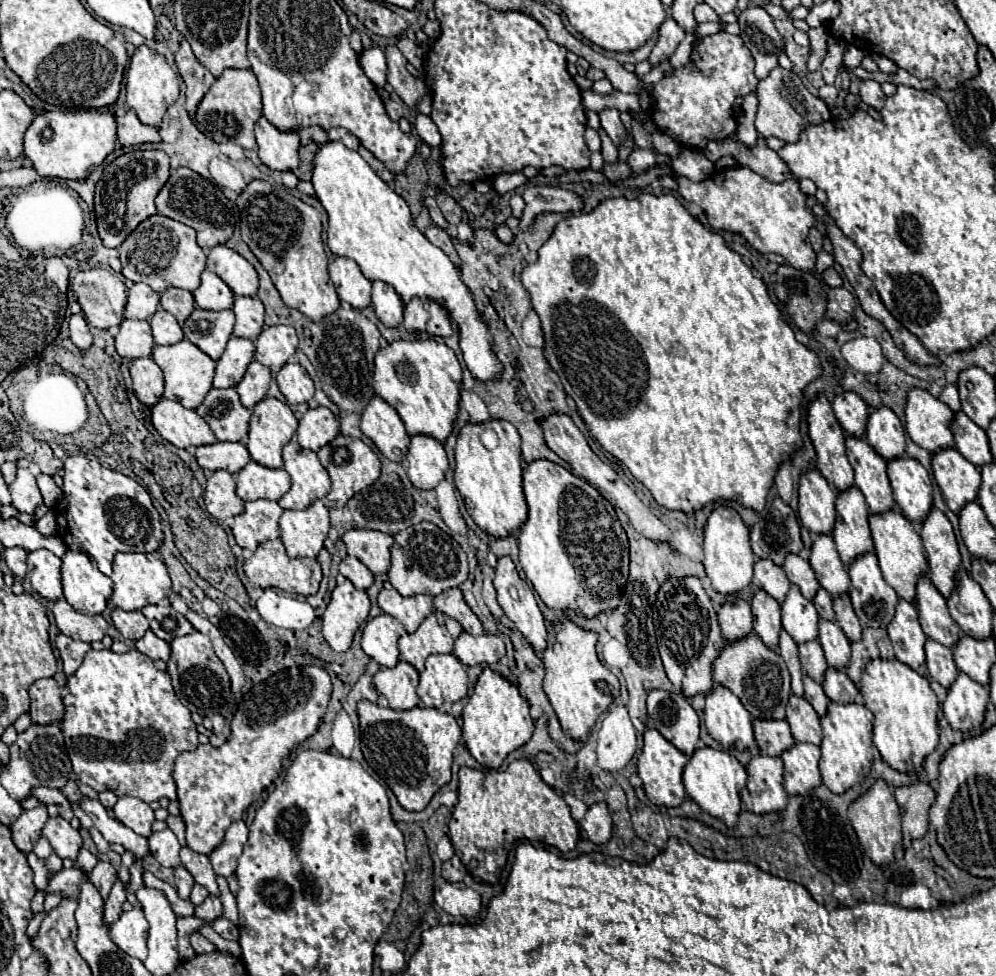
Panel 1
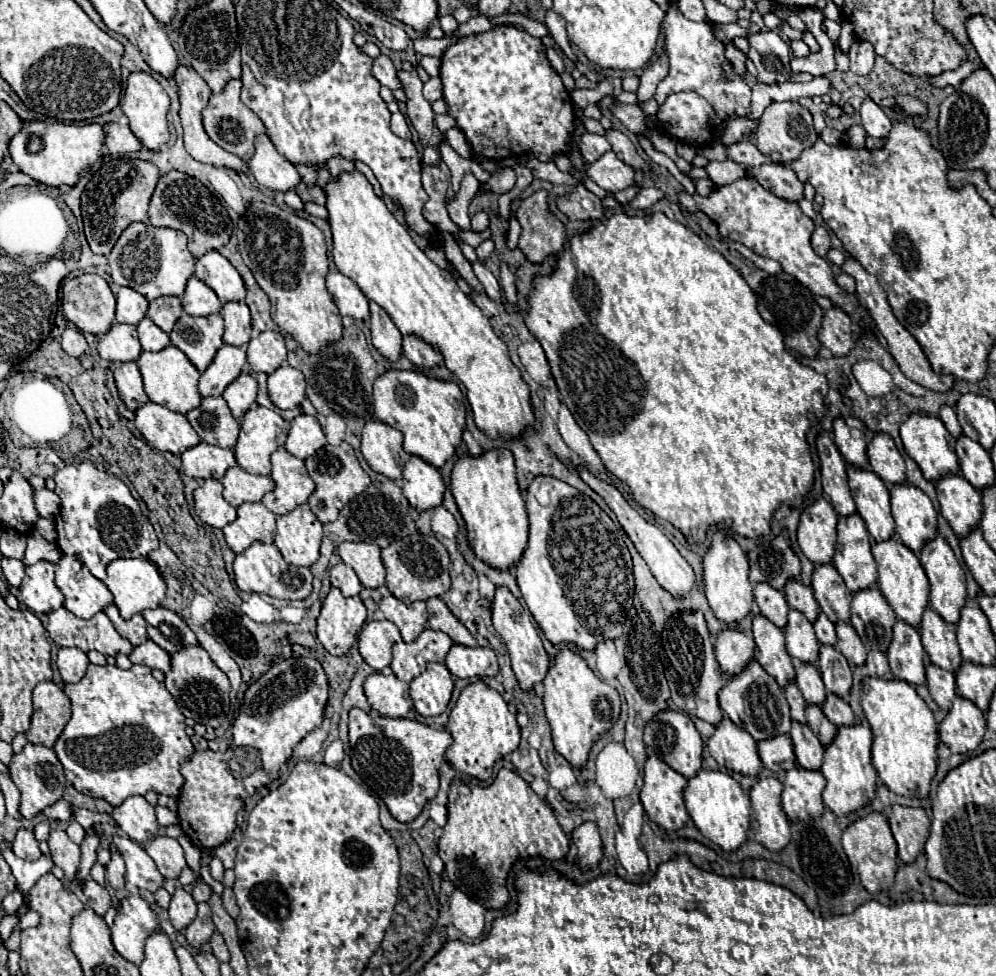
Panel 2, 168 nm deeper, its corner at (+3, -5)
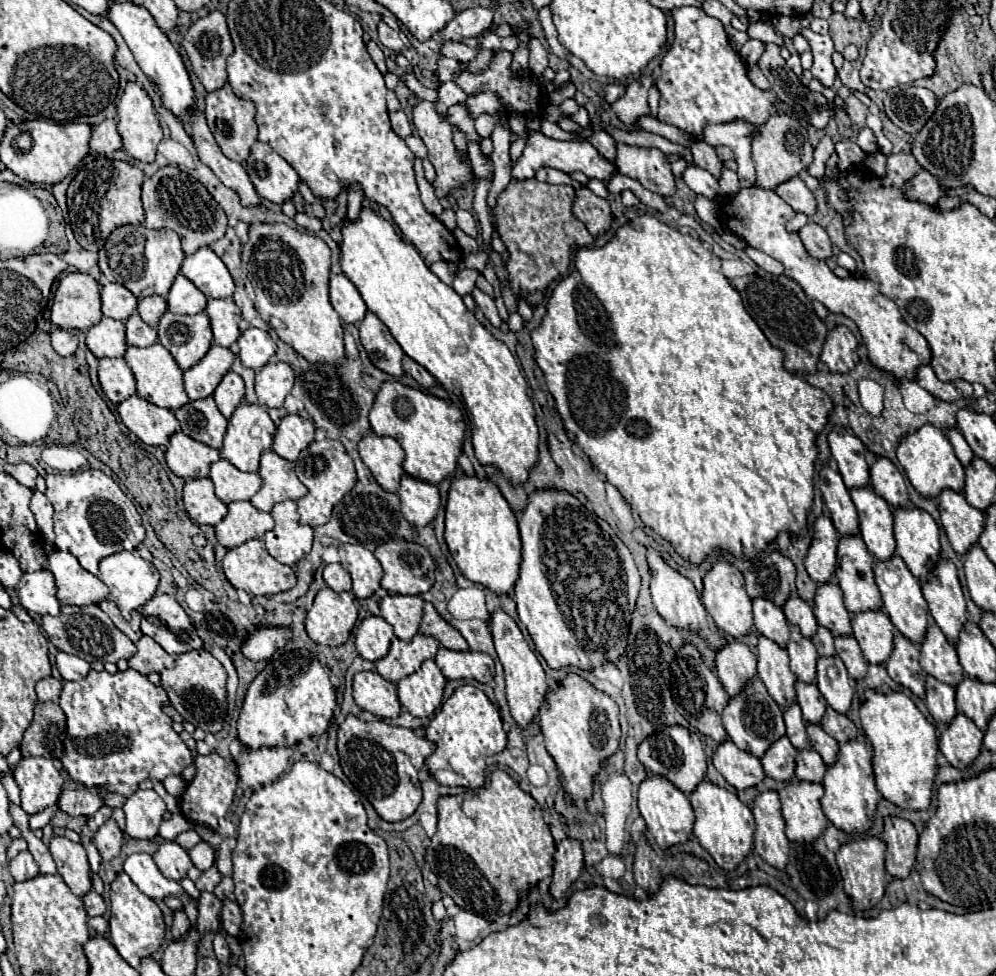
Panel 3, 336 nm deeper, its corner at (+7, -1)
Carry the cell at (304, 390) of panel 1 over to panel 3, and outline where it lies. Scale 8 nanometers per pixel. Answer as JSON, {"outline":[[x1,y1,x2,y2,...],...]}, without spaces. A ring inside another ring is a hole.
{"outline":[[269,362,255,376,255,392,261,404,269,408,281,408,285,396,291,392,295,382,293,368,285,362]]}

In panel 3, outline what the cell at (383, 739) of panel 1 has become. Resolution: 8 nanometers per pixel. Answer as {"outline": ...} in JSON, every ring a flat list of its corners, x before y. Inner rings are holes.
{"outline":[[347,714,339,726,337,750,345,776,351,780,387,822,399,822,409,818,423,800,419,770,425,760,435,752,435,742,417,734,411,728,391,726,383,720,363,722,353,714]]}

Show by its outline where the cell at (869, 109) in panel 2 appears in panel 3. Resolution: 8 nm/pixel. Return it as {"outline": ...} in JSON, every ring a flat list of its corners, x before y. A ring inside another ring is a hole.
{"outline":[[863,126,857,134,857,144,861,146,861,150,865,150,867,154,875,154,877,152,877,140,875,140,875,134,869,126]]}

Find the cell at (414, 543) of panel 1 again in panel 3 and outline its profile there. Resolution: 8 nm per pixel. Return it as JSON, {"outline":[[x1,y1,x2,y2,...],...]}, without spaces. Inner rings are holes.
{"outline":[[389,540,375,550,385,576,381,586,395,594,425,594,435,582,435,562,417,542]]}

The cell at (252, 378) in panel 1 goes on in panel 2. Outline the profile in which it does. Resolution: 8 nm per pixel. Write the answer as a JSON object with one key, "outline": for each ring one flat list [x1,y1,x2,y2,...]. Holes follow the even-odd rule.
{"outline":[[241,372,221,394,231,410,231,414,241,420,241,416,249,410,249,406,255,402,257,396,257,380,249,376,247,372]]}

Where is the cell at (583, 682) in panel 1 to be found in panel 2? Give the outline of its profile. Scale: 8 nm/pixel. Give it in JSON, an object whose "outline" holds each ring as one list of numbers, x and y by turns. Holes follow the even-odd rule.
{"outline":[[561,650,553,666,549,668,543,686,545,686,543,704,551,726,555,750,573,768,581,770,585,768,591,746,599,740,601,734,607,734,617,722,619,708,621,708,619,694,613,686,607,686,601,678,597,678,593,670,589,670,585,660,571,650]]}

